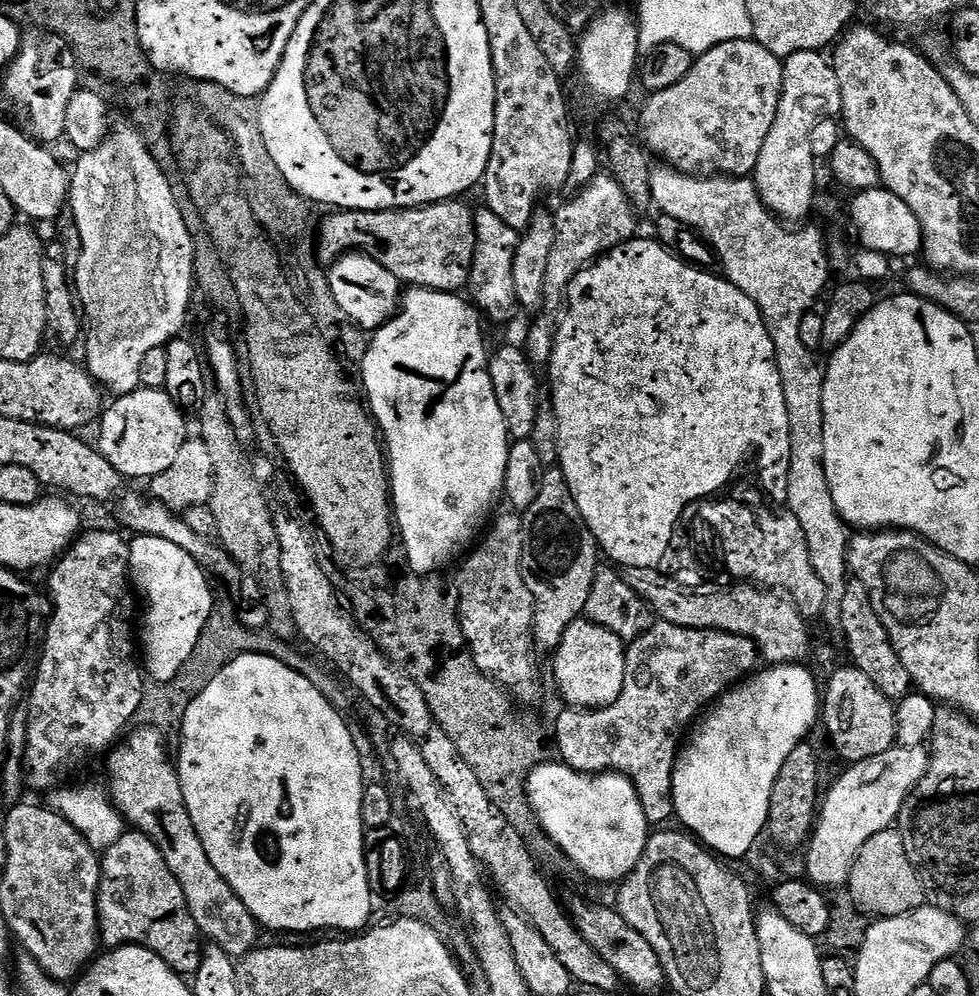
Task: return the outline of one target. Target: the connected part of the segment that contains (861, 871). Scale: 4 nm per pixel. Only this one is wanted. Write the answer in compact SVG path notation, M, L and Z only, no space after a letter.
M895 827L882 830L882 834L874 834L874 838L862 846L848 875L846 896L868 918L901 916L925 907L926 893L920 875L906 854L906 842L899 830Z

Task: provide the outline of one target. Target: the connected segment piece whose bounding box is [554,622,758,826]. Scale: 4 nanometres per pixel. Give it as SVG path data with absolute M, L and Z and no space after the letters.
M663 622L653 623L650 630L627 645L626 682L622 682L622 694L618 694L614 703L605 708L568 706L563 709L554 723L555 751L560 751L559 759L563 763L579 772L617 772L619 776L625 776L638 790L638 798L646 810L649 825L667 825L664 823L668 819L671 821L676 811L672 797L672 775L676 769L676 757L682 747L682 737L702 710L707 709L713 701L757 667L756 660L758 661L756 644L744 636L694 630Z

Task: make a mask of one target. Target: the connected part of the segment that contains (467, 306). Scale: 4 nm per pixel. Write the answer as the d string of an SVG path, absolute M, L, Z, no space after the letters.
M409 287L403 293L400 307L392 319L375 329L367 341L367 348L358 364L358 369L364 375L364 388L368 391L366 404L382 433L386 445L386 467L390 473L390 495L393 504L400 504L400 522L402 542L408 555L408 561L414 571L421 574L436 574L439 568L447 566L451 560L459 561L462 554L473 547L472 539L480 527L483 529L493 515L492 507L496 499L501 499L506 478L506 458L510 437L506 430L506 422L502 418L502 410L498 410L498 398L494 398L494 386L488 373L488 357L490 348L484 345L484 336L480 333L479 311L463 295L454 292L435 292L433 288Z

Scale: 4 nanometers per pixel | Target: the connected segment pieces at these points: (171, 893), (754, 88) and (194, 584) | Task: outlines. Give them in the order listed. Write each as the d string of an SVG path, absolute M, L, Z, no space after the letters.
M125 830L114 846L103 849L96 912L100 916L100 939L105 949L137 944L158 954L158 958L162 958L162 962L170 965L178 975L195 977L204 957L205 945L190 914L186 894L182 894L182 886L178 886L178 878L170 874L162 850L158 850L145 832Z
M751 38L722 42L699 53L681 81L646 98L640 114L643 145L688 174L747 177L756 167L764 135L772 125L781 71L781 57Z
M161 536L131 537L128 571L139 599L144 599L144 625L138 628L142 668L151 679L156 679L153 681L157 685L162 685L175 678L186 658L194 654L194 646L198 646L198 638L212 613L212 588L201 564L182 546L174 546L174 542L166 542Z

